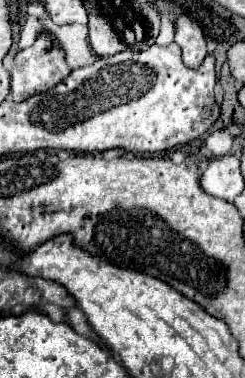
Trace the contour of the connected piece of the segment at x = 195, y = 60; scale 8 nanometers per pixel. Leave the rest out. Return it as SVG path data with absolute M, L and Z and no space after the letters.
M179 16L179 22L175 22L175 42L183 50L183 64L189 68L199 68L207 56L206 38L197 22L193 22L187 16Z

